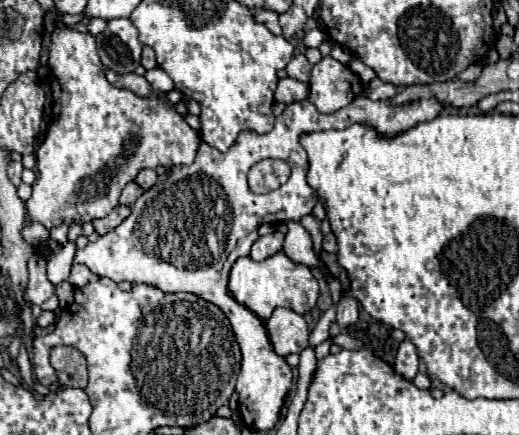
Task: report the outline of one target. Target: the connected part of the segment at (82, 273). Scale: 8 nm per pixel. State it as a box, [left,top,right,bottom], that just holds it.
[68,264,96,288]

